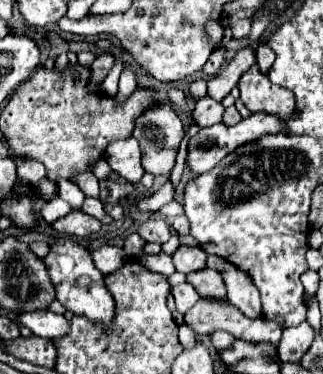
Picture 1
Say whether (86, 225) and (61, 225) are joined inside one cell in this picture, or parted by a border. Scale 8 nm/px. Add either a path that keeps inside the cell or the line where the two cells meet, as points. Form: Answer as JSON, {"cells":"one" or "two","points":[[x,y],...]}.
{"cells":"one","points":[[73,224]]}

